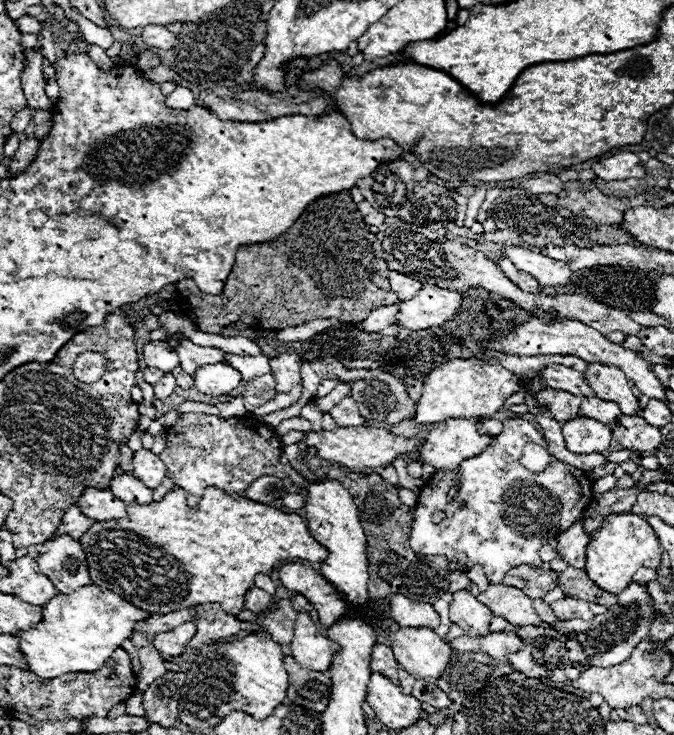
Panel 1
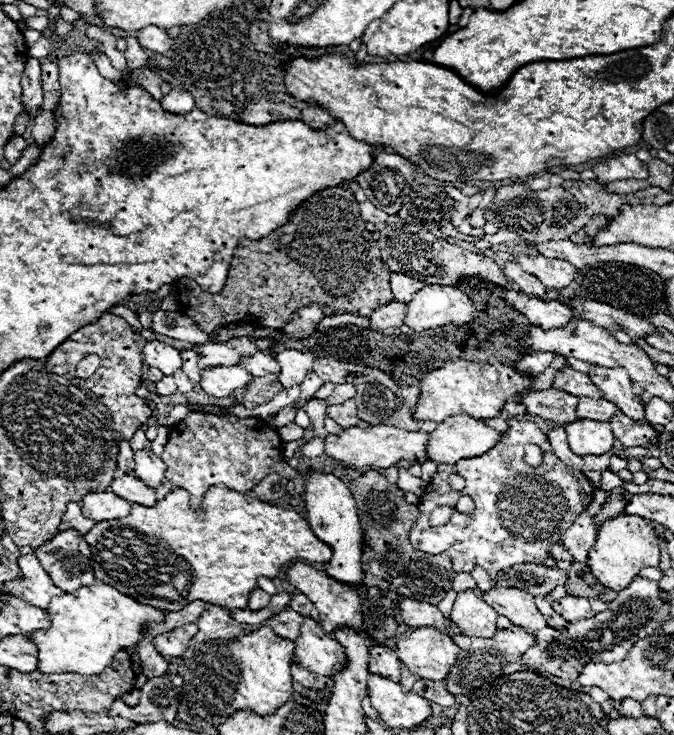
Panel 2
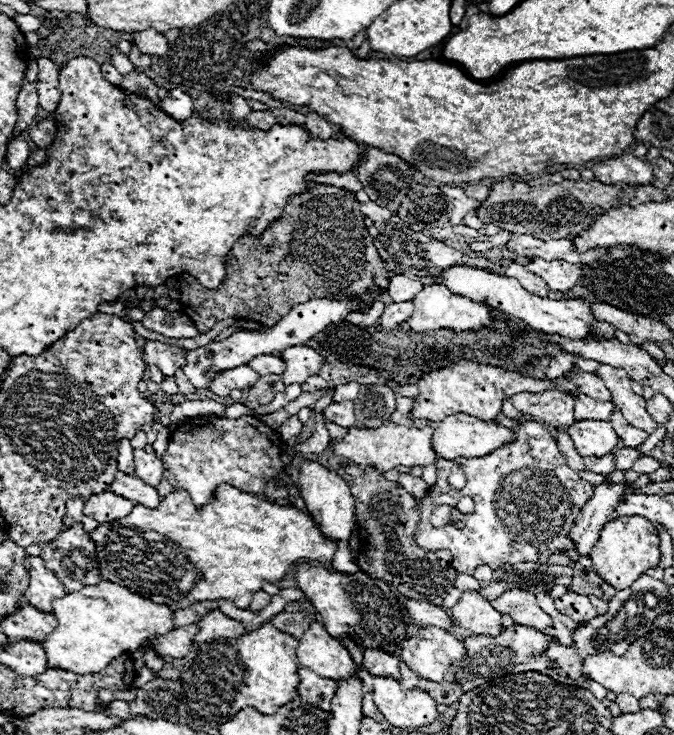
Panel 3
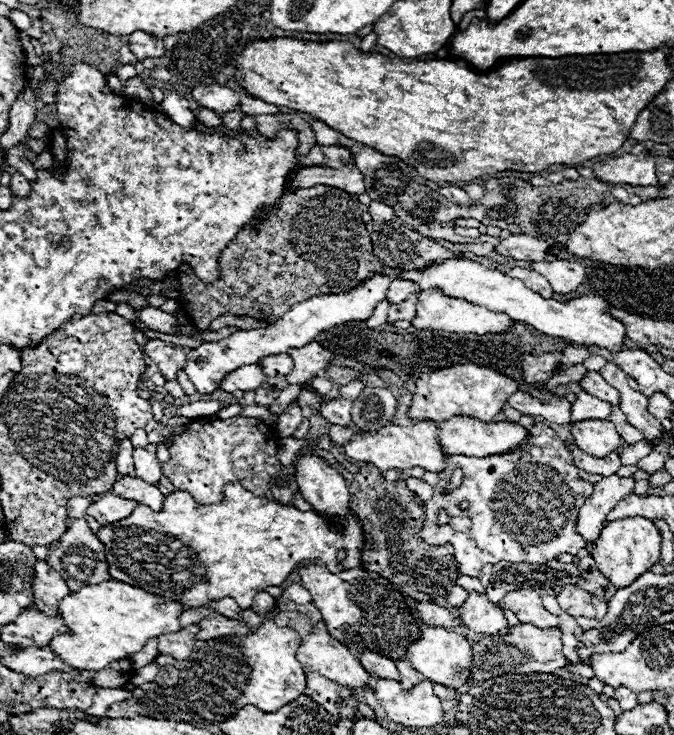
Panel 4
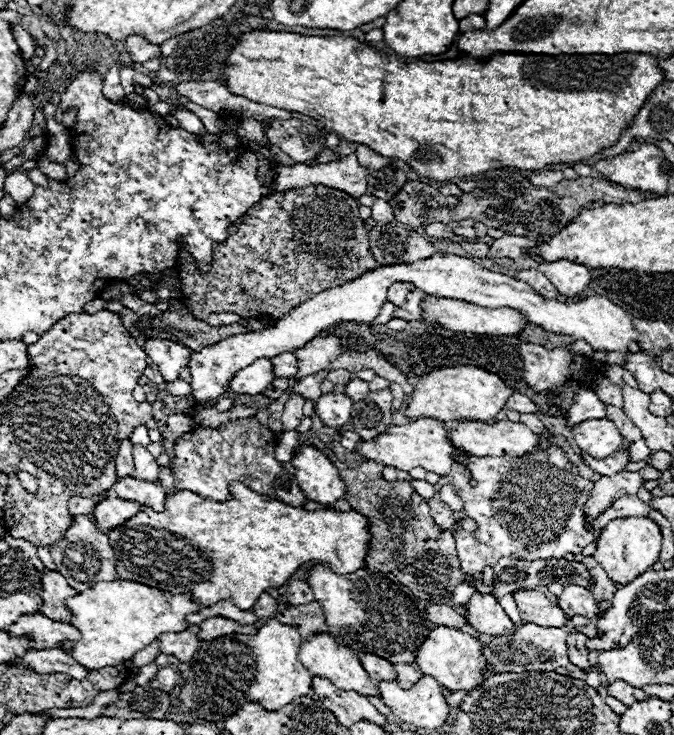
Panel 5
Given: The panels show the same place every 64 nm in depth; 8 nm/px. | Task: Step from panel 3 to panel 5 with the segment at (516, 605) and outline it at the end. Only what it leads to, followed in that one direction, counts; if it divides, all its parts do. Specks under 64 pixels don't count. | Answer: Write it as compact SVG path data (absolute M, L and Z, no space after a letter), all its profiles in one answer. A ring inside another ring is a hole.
M518 590L514 600L524 622L536 622L538 626L564 626L568 620L560 606L540 590Z

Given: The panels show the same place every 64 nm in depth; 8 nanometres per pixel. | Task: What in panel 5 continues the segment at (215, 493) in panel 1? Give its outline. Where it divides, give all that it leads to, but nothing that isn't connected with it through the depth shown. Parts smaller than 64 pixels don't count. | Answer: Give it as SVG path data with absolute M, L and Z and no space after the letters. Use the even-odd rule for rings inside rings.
M240 482L230 484L232 500L212 502L194 492L174 492L166 498L166 510L154 512L142 508L132 520L108 532L116 552L116 572L122 580L134 580L172 594L190 592L198 604L212 606L224 598L232 598L242 610L250 610L266 588L280 588L302 564L316 560L336 574L350 574L366 566L366 550L370 542L368 518L356 510L304 510L294 508L278 498L270 498L250 490Z

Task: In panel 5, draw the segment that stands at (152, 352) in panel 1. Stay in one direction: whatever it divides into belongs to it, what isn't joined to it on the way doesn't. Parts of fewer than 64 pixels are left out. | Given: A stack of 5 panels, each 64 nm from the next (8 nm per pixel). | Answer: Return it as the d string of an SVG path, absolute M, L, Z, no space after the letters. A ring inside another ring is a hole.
M148 338L142 348L148 354L150 362L158 366L166 382L174 382L180 376L180 370L188 366L192 356L190 348L170 340L158 340L158 338Z

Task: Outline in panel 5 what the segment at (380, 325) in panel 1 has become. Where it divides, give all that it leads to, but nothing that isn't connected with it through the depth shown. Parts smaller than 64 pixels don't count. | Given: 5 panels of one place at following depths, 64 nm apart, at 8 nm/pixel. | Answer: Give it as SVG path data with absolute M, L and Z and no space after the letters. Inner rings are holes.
M418 288L412 290L412 294L408 294L408 298L406 298L406 304L400 306L400 308L396 308L394 318L402 318L402 320L406 320L406 322L420 320L420 318L422 318L422 308L420 308L420 304L424 302L424 298L426 298L426 294L424 294L422 290L418 290Z

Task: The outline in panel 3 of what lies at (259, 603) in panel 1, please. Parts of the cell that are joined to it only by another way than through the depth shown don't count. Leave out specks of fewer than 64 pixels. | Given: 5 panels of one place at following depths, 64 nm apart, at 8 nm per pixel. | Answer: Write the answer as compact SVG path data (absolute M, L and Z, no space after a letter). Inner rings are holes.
M258 590L256 594L254 594L254 598L252 598L252 604L250 604L250 610L252 612L258 612L258 610L262 610L262 608L266 608L268 604L270 604L270 594L266 594L266 592L262 592L262 590Z

